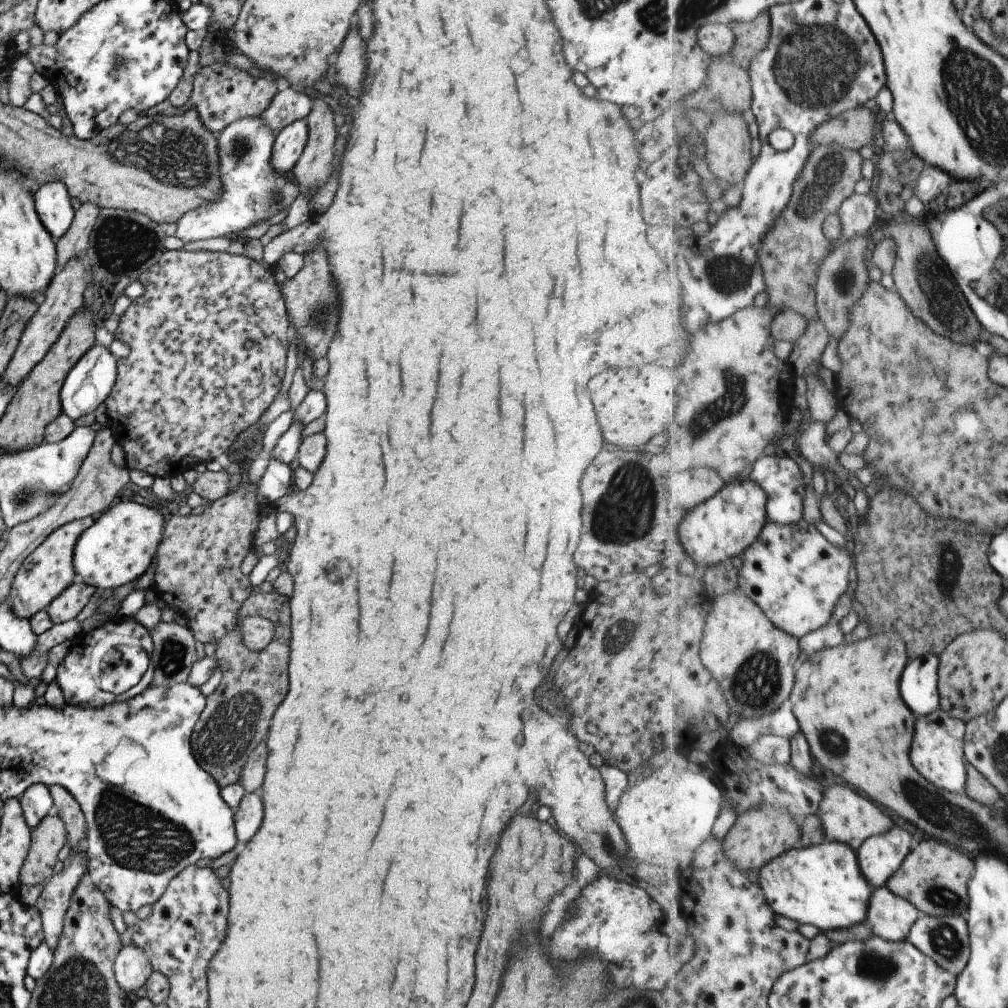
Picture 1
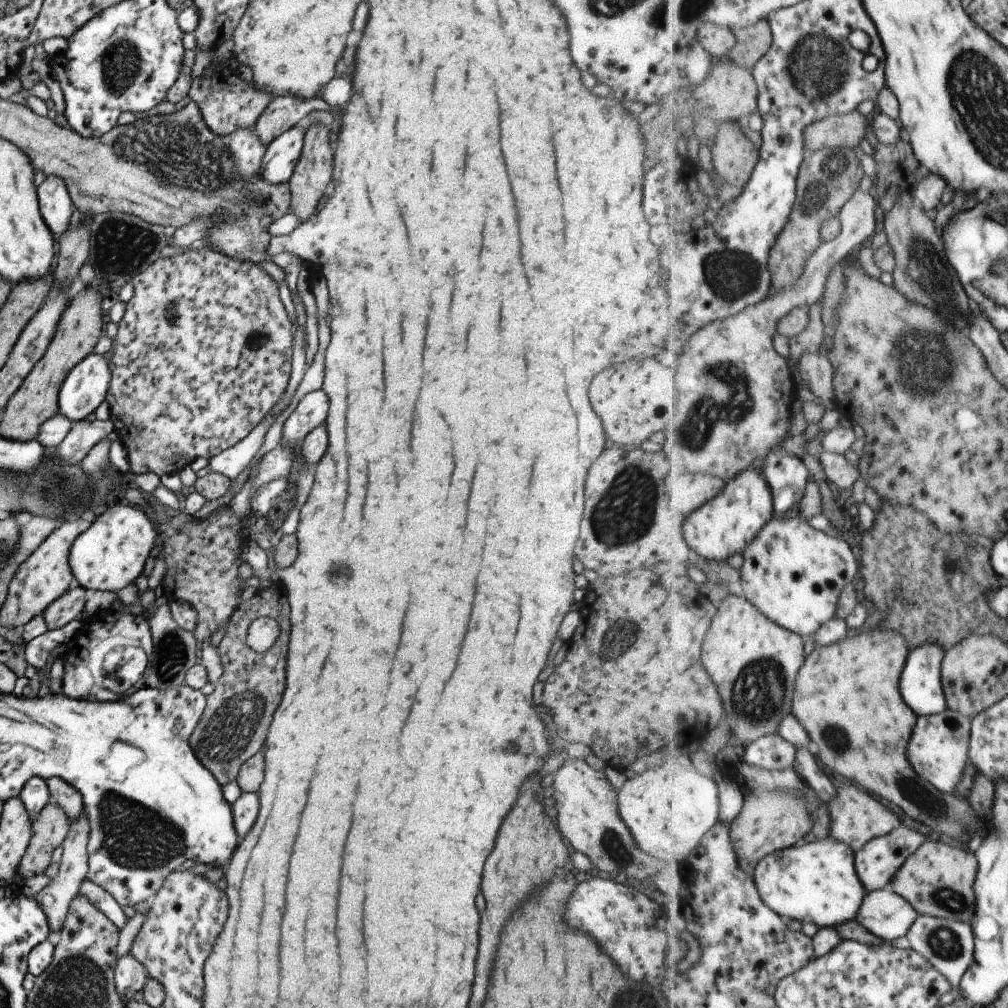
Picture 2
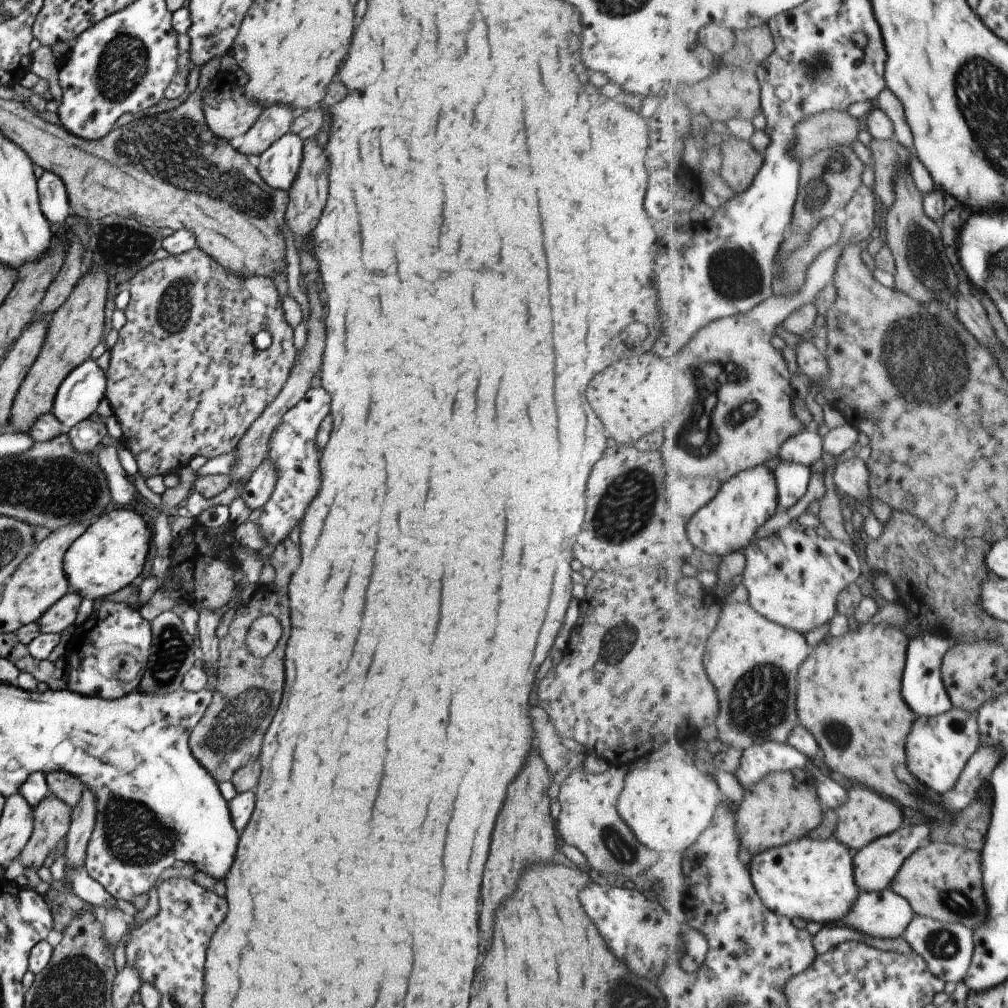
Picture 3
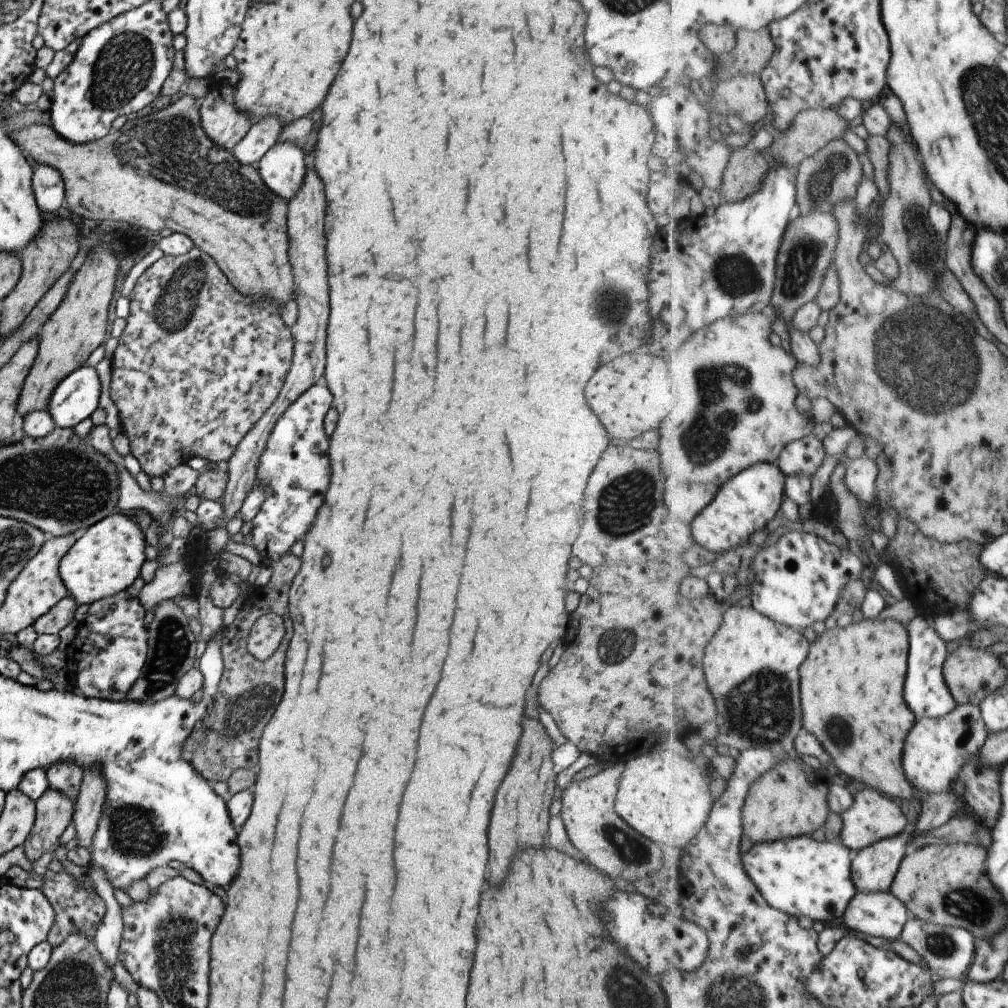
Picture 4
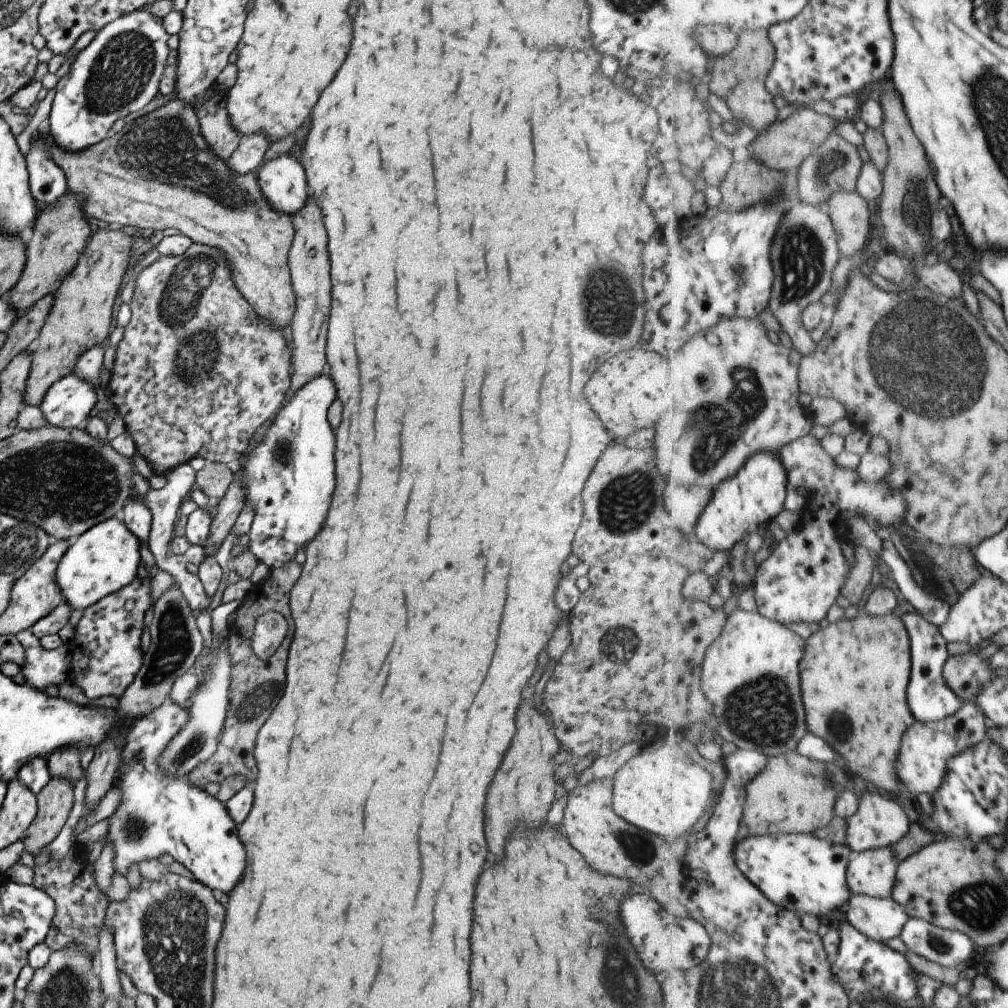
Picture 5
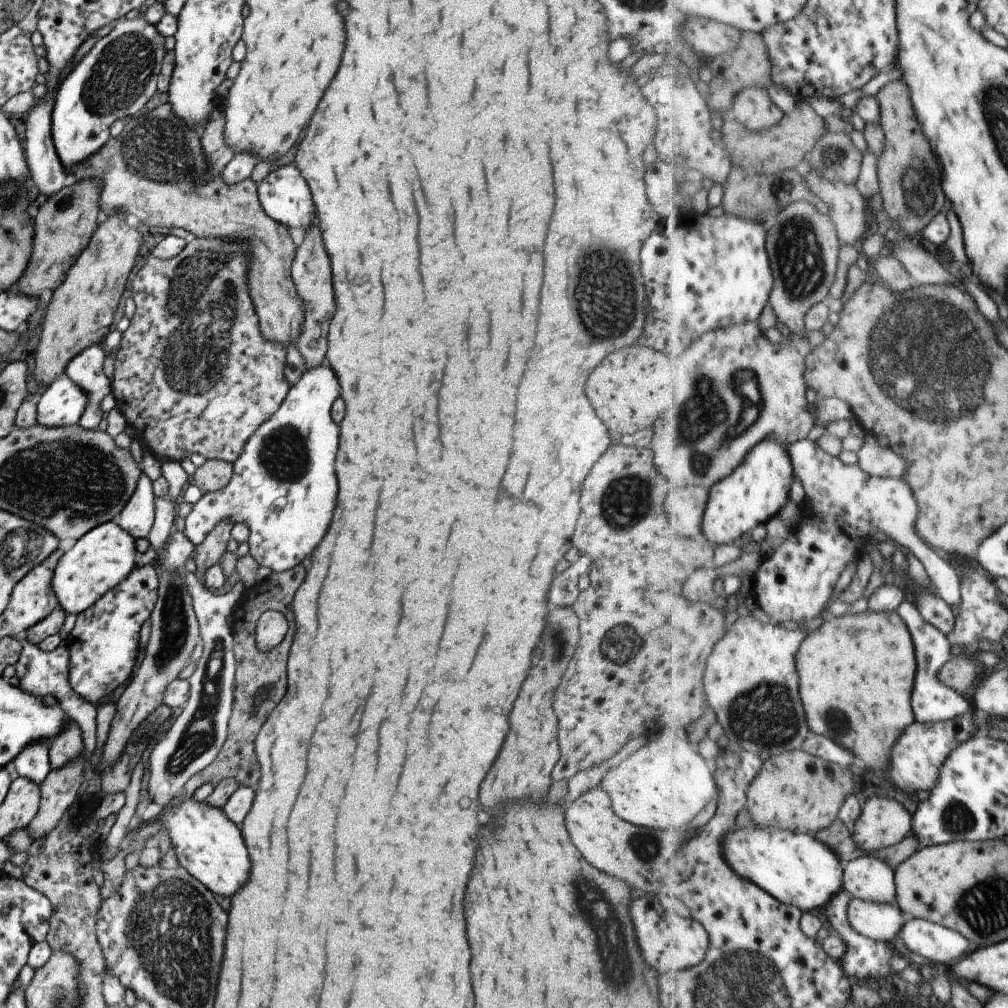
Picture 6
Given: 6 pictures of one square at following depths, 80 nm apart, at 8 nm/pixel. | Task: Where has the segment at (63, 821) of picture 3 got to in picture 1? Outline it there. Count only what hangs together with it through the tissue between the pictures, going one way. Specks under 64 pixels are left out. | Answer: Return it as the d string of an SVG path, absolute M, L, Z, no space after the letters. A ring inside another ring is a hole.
M56 814L46 816L36 826L36 830L31 830L31 836L32 844L19 876L19 883L26 886L44 884L46 878L52 878L55 875L53 868L58 862L58 853L67 844L67 832L64 828L64 822Z

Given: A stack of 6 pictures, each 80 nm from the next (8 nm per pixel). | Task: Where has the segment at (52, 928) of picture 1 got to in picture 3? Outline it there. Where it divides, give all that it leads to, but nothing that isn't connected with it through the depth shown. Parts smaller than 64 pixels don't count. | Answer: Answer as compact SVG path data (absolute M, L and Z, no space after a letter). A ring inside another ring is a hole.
M84 788L78 804L72 808L71 824L64 842L65 868L82 868L86 864L87 847L96 823L94 793Z

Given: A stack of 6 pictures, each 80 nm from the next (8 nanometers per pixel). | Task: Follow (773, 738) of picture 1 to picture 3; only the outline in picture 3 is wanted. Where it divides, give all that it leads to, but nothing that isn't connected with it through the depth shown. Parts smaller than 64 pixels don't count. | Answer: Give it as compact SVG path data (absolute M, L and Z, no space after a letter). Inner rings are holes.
M770 741L758 743L744 751L736 776L745 790L748 790L773 772L800 772L810 764L811 758L790 743Z

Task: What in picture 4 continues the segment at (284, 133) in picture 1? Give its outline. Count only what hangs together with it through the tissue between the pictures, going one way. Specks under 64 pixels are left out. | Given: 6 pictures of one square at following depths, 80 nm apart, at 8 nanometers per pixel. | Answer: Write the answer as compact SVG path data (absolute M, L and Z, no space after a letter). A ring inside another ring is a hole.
M283 141L274 144L257 163L262 181L276 196L287 202L302 187L306 174L306 157L296 142Z

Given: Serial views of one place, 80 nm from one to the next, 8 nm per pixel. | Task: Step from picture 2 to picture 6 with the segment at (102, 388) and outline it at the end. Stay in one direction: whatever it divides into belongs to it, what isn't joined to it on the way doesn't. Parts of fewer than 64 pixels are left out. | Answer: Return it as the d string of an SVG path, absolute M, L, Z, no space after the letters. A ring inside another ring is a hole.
M60 378L48 386L38 405L38 425L66 427L79 425L80 418L88 408L88 396L70 378Z

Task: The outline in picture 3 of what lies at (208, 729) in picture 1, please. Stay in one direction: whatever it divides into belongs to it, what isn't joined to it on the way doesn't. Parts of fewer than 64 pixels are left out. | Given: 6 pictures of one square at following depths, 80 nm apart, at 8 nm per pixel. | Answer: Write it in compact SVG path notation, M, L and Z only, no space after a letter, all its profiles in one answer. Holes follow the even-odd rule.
M289 538L284 539L272 550L270 564L275 570L274 580L266 586L258 585L250 601L240 605L236 610L228 635L219 640L217 685L213 692L212 702L189 736L191 753L217 783L230 781L239 768L258 760L264 732L270 726L282 698L284 648L290 636L288 582L290 582L290 576L300 566L298 546L294 545ZM263 615L273 615L282 622L284 636L278 648L261 659L248 650L247 632L252 623Z

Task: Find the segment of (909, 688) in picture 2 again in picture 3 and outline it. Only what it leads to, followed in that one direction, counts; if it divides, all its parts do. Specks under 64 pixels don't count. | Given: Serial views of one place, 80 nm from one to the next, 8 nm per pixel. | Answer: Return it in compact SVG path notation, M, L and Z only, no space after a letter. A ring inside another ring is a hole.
M924 631L922 635L911 636L911 648L907 658L907 671L904 675L904 698L920 717L946 715L954 707L949 688L943 675L943 664L955 642L934 631Z

